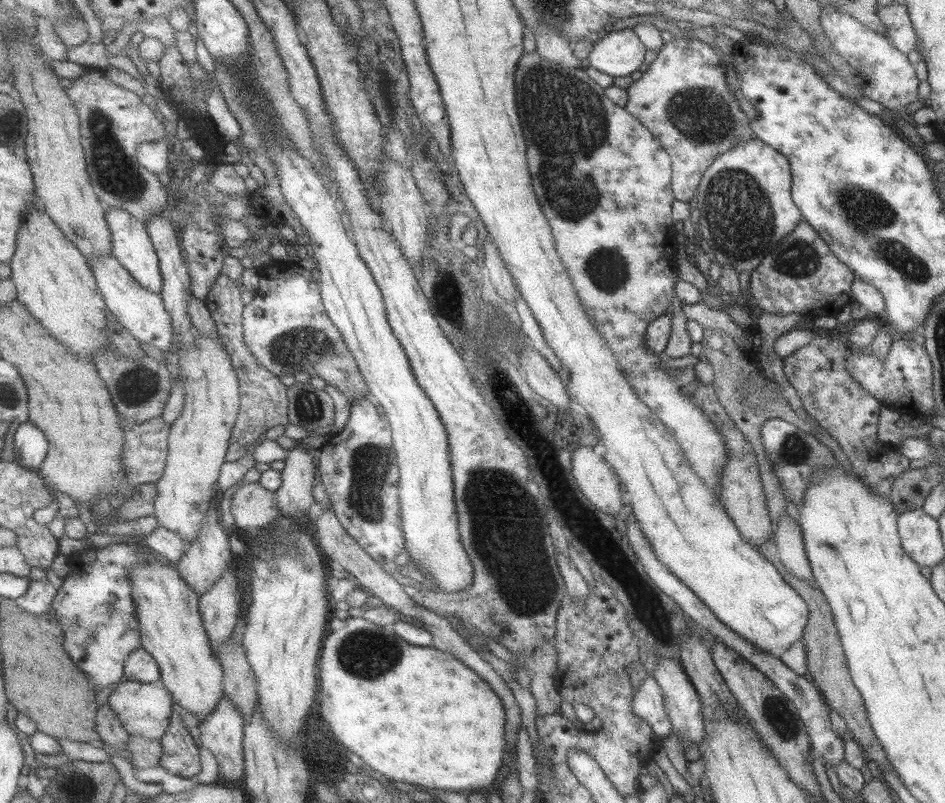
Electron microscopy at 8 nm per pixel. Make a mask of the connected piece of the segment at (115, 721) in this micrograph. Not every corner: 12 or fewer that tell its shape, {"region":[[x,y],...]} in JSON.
{"region":[[105,703],[97,712],[101,744],[125,749],[131,734]]}

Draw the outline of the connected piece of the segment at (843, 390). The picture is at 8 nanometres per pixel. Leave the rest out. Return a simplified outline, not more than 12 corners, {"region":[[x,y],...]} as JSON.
{"region":[[815,335],[783,359],[802,407],[855,477],[890,497],[909,469],[877,440],[882,404],[851,380],[846,346]]}

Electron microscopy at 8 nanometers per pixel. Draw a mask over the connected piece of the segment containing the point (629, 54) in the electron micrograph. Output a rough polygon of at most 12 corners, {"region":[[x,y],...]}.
{"region":[[621,24],[594,43],[590,68],[609,76],[638,70],[645,46]]}

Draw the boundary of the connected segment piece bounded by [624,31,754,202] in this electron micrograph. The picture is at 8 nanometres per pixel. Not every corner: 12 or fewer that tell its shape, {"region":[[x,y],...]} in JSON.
{"region":[[681,31],[624,108],[671,161],[675,200],[754,138],[711,46]]}

